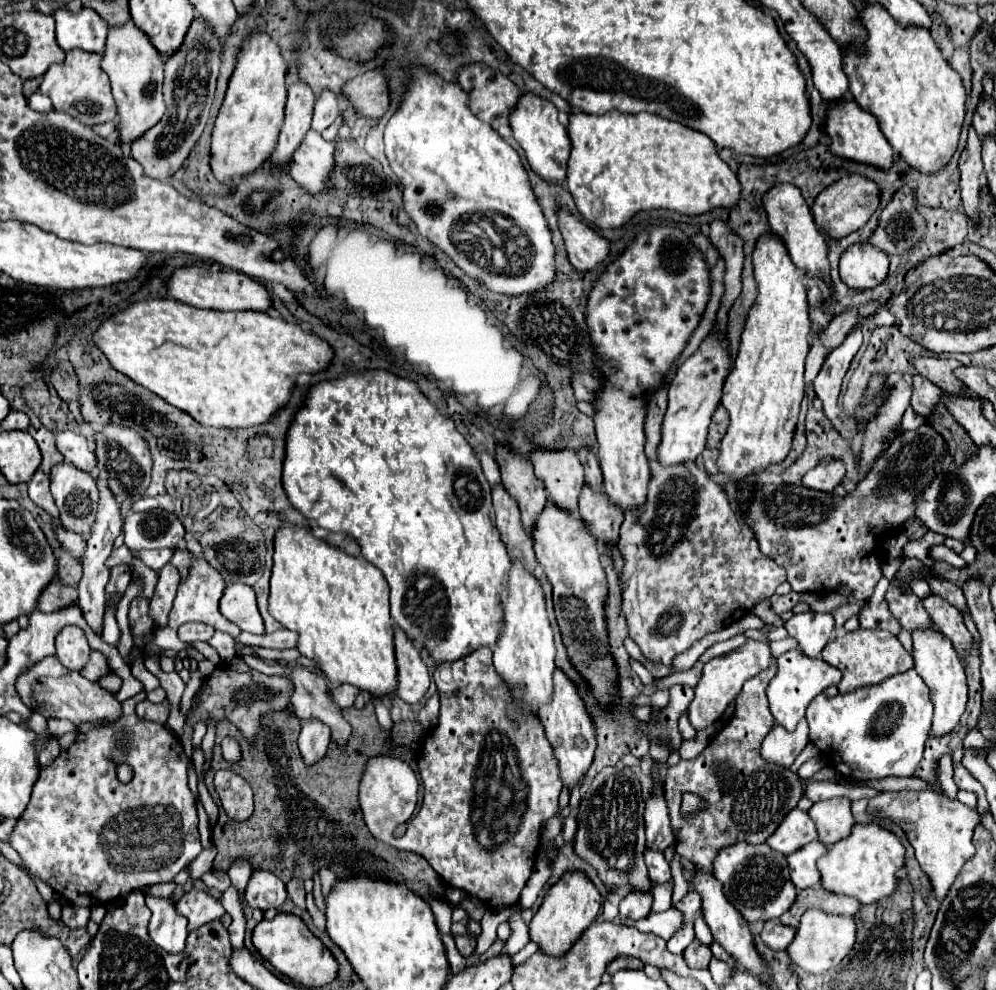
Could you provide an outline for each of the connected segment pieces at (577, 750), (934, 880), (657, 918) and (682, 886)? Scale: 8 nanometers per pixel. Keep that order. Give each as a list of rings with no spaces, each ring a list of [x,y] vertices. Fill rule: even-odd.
[[[554,672],[554,694],[552,694],[552,704],[548,704],[548,708],[544,708],[544,730],[546,730],[546,738],[554,750],[554,758],[558,760],[558,770],[560,770],[560,780],[564,784],[564,788],[572,790],[574,786],[578,786],[590,764],[594,758],[594,750],[596,750],[596,740],[594,740],[594,726],[592,720],[586,714],[584,702],[578,696],[576,686],[560,672]]]
[[[932,790],[926,792],[882,792],[880,796],[868,802],[868,814],[880,814],[880,818],[892,820],[908,834],[910,844],[916,850],[916,860],[920,862],[922,870],[930,878],[934,896],[942,902],[952,888],[952,882],[960,874],[966,860],[974,856],[972,832],[980,822],[980,816],[974,808],[960,804],[958,800],[950,800],[946,794],[936,794]]]
[[[670,908],[666,912],[650,912],[644,920],[636,920],[636,924],[630,926],[636,926],[640,932],[656,934],[668,940],[668,936],[672,936],[676,930],[684,926],[684,914],[676,908]]]
[[[676,839],[674,842],[674,856],[672,856],[672,860],[670,860],[670,868],[672,868],[672,878],[674,878],[674,890],[672,890],[672,906],[676,904],[676,902],[680,902],[684,896],[686,896],[686,892],[690,890],[690,884],[688,884],[688,880],[684,878],[684,872],[682,872],[682,864],[680,864],[680,856],[678,856],[678,852],[676,852]]]

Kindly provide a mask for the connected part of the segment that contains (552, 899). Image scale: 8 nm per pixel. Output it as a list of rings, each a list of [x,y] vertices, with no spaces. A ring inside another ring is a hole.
[[[568,870],[562,878],[546,892],[538,912],[530,922],[530,938],[540,946],[542,952],[558,956],[564,954],[572,942],[578,940],[584,928],[588,928],[602,908],[602,896],[590,878],[580,870]]]

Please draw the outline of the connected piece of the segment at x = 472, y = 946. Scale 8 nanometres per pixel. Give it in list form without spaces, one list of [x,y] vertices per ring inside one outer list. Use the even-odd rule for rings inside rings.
[[[454,936],[454,940],[456,940],[456,948],[460,950],[460,954],[464,956],[464,958],[474,958],[474,950],[476,950],[476,938],[472,938],[472,936]]]

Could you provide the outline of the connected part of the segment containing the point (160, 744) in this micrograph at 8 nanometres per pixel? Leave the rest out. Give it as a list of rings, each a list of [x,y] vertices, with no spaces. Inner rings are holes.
[[[144,690],[140,694],[128,698],[126,702],[122,702],[124,720],[120,720],[120,724],[116,724],[116,728],[88,730],[88,732],[74,730],[74,732],[64,734],[64,736],[48,736],[48,740],[44,742],[44,746],[38,752],[40,776],[38,776],[38,780],[34,784],[32,800],[30,800],[28,808],[24,810],[24,814],[20,816],[20,820],[16,822],[16,826],[14,826],[12,834],[10,834],[10,846],[20,854],[26,872],[32,878],[38,878],[44,884],[48,884],[56,894],[60,894],[72,906],[88,906],[88,908],[92,908],[92,906],[96,906],[96,902],[102,904],[100,894],[126,894],[126,892],[132,892],[136,888],[144,888],[144,886],[152,886],[152,884],[160,884],[160,882],[172,882],[174,876],[178,872],[182,872],[196,858],[198,816],[196,816],[196,806],[194,806],[194,794],[188,788],[188,758],[184,754],[184,748],[182,748],[180,740],[174,738],[172,734],[168,734],[162,724],[156,724],[156,722],[150,722],[150,720],[142,720],[142,718],[136,716],[134,708],[142,700],[146,700],[146,692]],[[124,728],[128,732],[128,744],[126,744],[126,750],[118,750],[118,748],[114,748],[112,740],[114,740],[114,734],[124,730]],[[122,762],[126,762],[132,768],[132,772],[134,772],[134,778],[130,782],[126,782],[126,784],[120,782],[118,776],[116,776],[116,768]]]

